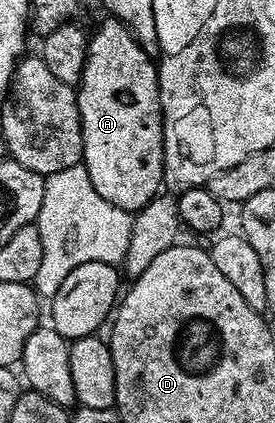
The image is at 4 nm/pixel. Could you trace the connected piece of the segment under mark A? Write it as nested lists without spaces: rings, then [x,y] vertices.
[[[106,19],[88,37],[82,84],[77,86],[78,110],[82,120],[82,160],[92,179],[92,187],[121,209],[137,211],[159,196],[162,179],[162,104],[158,90],[155,58],[145,53],[122,21]]]

